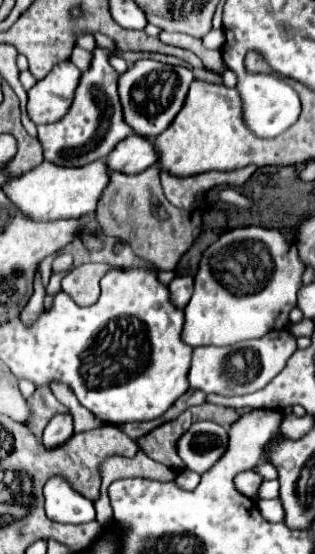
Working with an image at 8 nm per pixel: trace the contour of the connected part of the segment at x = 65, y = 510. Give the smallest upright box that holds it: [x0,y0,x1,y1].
[44,478,94,524]

